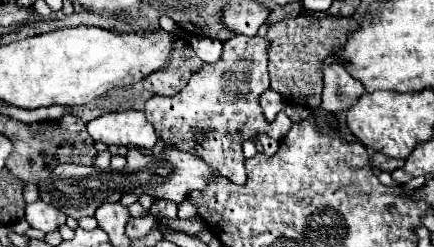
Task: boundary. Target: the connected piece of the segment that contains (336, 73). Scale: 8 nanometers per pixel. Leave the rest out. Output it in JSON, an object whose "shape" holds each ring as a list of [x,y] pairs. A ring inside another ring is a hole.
{"shape":[[[333,63],[325,69],[325,87],[323,87],[323,101],[319,109],[325,109],[329,113],[339,113],[349,109],[357,97],[363,93],[363,85],[355,81],[339,63]]]}

